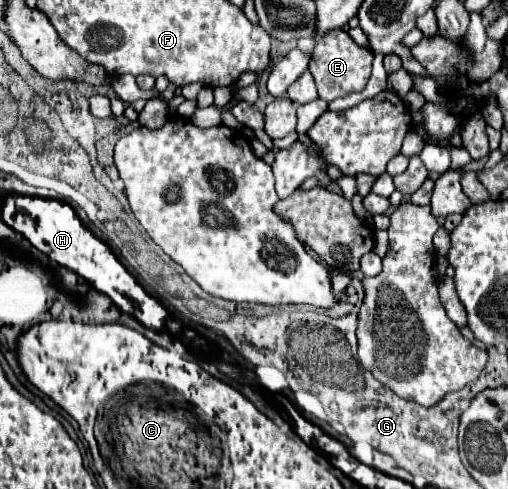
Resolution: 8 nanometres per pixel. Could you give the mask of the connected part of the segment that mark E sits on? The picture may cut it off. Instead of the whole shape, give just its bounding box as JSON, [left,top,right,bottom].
[308,29,372,103]

